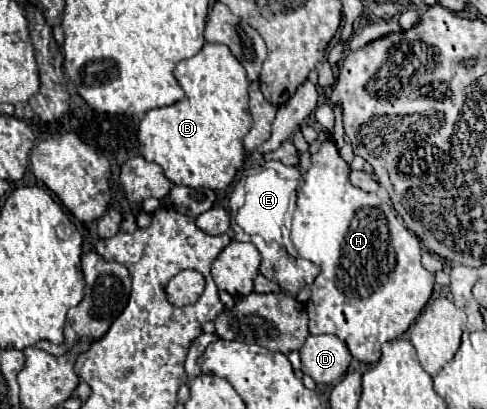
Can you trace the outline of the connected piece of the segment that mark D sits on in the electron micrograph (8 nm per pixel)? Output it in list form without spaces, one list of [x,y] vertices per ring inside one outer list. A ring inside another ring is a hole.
[[[310,335],[300,349],[300,359],[304,373],[316,383],[330,385],[346,375],[352,355],[336,335]]]

